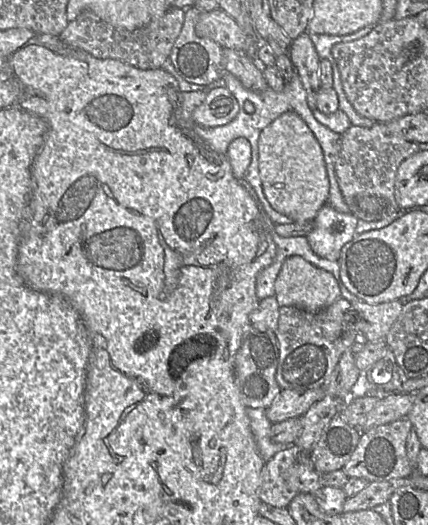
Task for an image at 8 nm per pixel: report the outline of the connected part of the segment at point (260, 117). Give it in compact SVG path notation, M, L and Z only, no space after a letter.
M227 71L222 72L221 78L226 83L226 88L234 95L239 104L239 110L236 116L227 124L216 126L212 128L202 127L196 124L192 119L192 113L194 109L199 106L205 98L206 92L204 91L190 91L181 93L181 105L180 105L180 117L182 125L184 125L184 130L193 133L206 145L208 145L212 150L219 154L227 153L229 144L236 138L242 137L249 141L251 145L251 160L245 171L244 180L246 180L253 190L255 191L257 198L264 209L268 214L274 224L289 224L293 220L288 216L281 214L276 211L271 204L268 202L262 188L262 182L259 175L259 136L261 131L269 125L273 120L281 116L287 111L294 111L305 121L307 126L315 135L316 139L320 143L325 161L326 167L328 168L328 162L333 164L335 163L340 152L340 137L341 134L335 133L329 130L327 127L320 124L315 117L307 103L307 92L304 89L302 82L298 74L294 71L290 81L285 82L284 87L281 91L275 91L267 87L263 92L255 93L246 89L242 83L231 73Z

